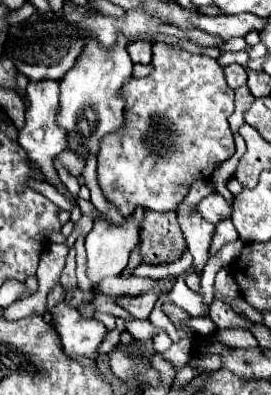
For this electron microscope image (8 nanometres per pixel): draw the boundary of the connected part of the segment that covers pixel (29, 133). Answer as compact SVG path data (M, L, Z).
M43 79L39 83L27 85L27 97L29 97L29 109L25 111L25 127L19 131L19 145L29 153L29 159L41 165L45 177L49 183L59 186L57 171L53 169L53 157L59 155L63 149L67 149L67 131L57 125L59 115L59 83L53 79Z

